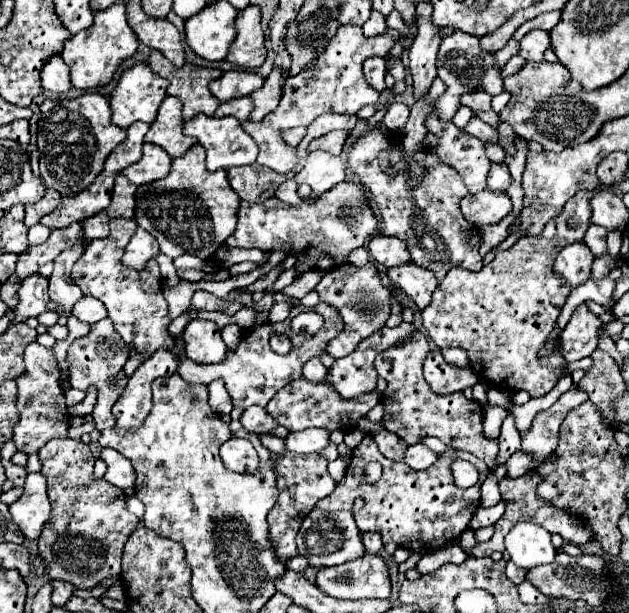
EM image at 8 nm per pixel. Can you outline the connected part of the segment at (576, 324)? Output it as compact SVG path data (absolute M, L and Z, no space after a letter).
M581 304L573 314L569 324L561 334L561 348L567 362L581 360L597 348L597 334L601 330L601 320Z

